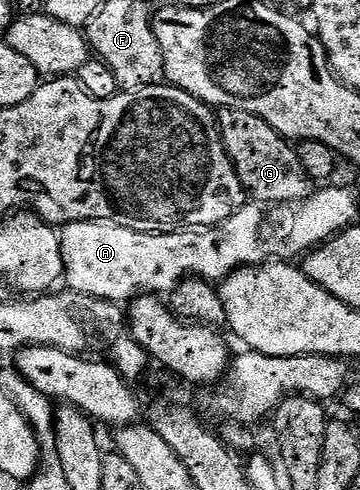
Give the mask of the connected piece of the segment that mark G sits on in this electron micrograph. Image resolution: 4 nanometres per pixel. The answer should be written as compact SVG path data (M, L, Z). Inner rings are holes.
M232 107L220 110L217 118L227 156L235 166L243 190L254 202L268 205L294 204L312 194L313 183L301 165L298 150L292 140L277 133L269 121Z

